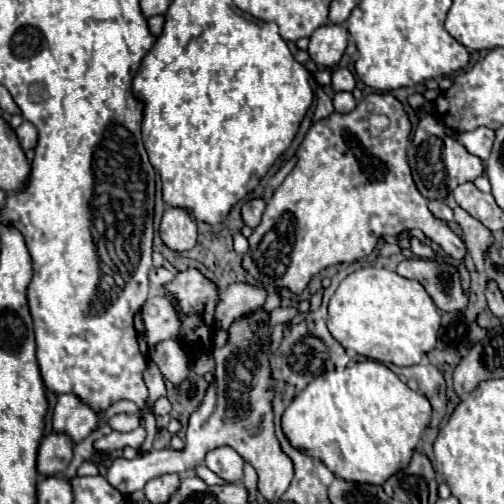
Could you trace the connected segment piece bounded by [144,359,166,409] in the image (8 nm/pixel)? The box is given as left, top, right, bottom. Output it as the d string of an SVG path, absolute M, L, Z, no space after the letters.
M152 359L148 361L148 367L146 367L146 371L144 371L144 383L146 383L148 391L150 391L150 401L148 401L148 407L146 407L146 409L152 409L152 403L154 403L158 397L166 395L164 377L162 377L158 365L156 365Z

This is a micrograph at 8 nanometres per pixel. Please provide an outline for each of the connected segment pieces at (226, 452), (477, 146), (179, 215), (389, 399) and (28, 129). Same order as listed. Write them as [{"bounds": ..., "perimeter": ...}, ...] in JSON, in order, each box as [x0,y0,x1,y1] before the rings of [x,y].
[{"bounds":[204,445,244,483],"perimeter":[[[228,445],[224,447],[216,447],[212,451],[206,453],[204,463],[208,469],[212,469],[216,475],[220,475],[222,479],[236,483],[242,481],[242,467],[244,467],[244,459]]]},{"bounds":[458,127,494,159],"perimeter":[[[478,127],[474,131],[466,131],[458,135],[458,141],[476,157],[480,159],[488,159],[492,143],[494,143],[494,131],[488,127]]]},{"bounds":[160,207,196,251],"perimeter":[[[168,207],[160,221],[160,237],[172,251],[190,251],[196,245],[196,221],[188,211]]]},{"bounds":[282,353,432,485],"perimeter":[[[330,353],[330,359],[326,361],[326,371],[330,373],[316,377],[300,395],[296,395],[282,415],[282,429],[296,449],[320,459],[336,477],[380,485],[410,463],[412,453],[430,423],[432,409],[420,391],[412,391],[386,365],[368,359],[349,367],[349,363],[342,365],[342,359],[342,353]]]},{"bounds":[16,121,38,151],"perimeter":[[[24,121],[18,129],[16,129],[16,135],[20,139],[20,145],[24,151],[28,149],[34,149],[36,143],[38,143],[38,133],[36,133],[36,127],[30,123],[30,121]]]}]

